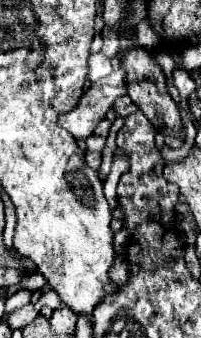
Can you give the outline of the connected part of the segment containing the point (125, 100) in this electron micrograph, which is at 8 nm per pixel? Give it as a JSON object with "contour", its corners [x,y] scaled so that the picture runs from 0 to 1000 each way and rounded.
{"contour":[[[612,281],[602,293],[582,293],[582,305],[562,317],[572,317],[582,340],[602,340],[602,346],[632,346],[632,340],[652,340],[652,334],[682,328],[682,311],[642,293],[642,281]]]}

